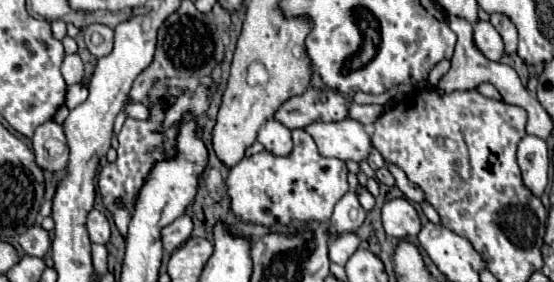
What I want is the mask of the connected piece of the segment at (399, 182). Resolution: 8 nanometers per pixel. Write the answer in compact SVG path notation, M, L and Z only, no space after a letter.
M390 164L388 166L390 168L390 172L392 172L392 176L396 178L396 186L402 190L402 194L408 198L408 200L412 200L412 202L416 202L416 204L422 204L424 200L426 200L426 196L424 196L424 192L414 184L414 182L410 182L408 178L406 178L406 174L398 168L398 166L394 166L394 164Z

